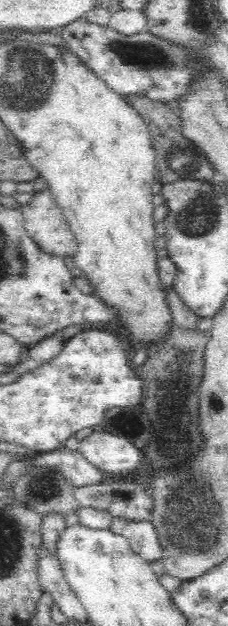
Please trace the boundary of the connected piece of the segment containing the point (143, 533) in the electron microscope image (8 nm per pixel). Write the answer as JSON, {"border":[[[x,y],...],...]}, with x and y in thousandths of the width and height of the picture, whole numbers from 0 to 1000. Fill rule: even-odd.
{"border":[[[496,829],[478,848],[496,855],[526,855],[553,859],[570,877],[623,895],[671,903],[684,896],[706,896],[719,875],[697,866],[689,850],[662,835],[623,839],[575,839],[544,832]]]}

